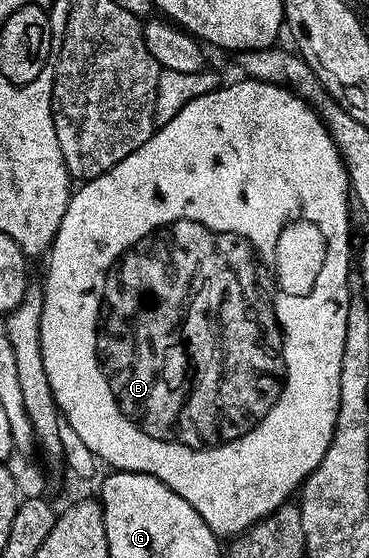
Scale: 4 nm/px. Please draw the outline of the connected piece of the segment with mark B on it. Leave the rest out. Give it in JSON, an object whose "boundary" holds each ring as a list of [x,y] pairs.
{"boundary":[[[239,77],[239,80],[237,80],[237,81],[236,81],[236,83],[231,83],[231,84],[229,84],[229,85],[228,85],[228,87],[226,87],[226,85],[220,85],[220,86],[218,86],[218,87],[216,87],[216,88],[215,88],[215,90],[214,90],[214,91],[210,91],[210,92],[209,92],[209,93],[205,93],[205,94],[204,94],[204,95],[202,95],[202,96],[201,96],[201,97],[197,97],[197,101],[189,101],[189,105],[185,105],[185,109],[181,109],[181,113],[177,113],[177,117],[173,117],[173,121],[169,121],[169,122],[168,122],[168,123],[164,123],[164,124],[162,124],[162,126],[160,126],[160,127],[159,127],[159,128],[158,128],[158,130],[156,130],[156,132],[155,132],[155,134],[153,134],[153,135],[151,135],[151,136],[150,136],[150,137],[149,137],[149,141],[145,141],[145,145],[141,145],[141,149],[137,149],[137,150],[136,150],[136,151],[134,151],[134,152],[133,152],[133,153],[129,153],[129,157],[125,157],[125,158],[124,158],[124,159],[122,159],[122,161],[121,161],[121,162],[119,162],[119,163],[118,163],[118,164],[117,164],[117,165],[113,165],[113,169],[109,169],[109,170],[108,170],[108,171],[106,171],[106,173],[105,173],[105,174],[104,174],[104,175],[99,175],[99,176],[98,176],[98,177],[97,177],[97,178],[95,178],[95,179],[88,179],[88,180],[86,180],[86,182],[84,182],[84,183],[83,183],[83,184],[82,184],[82,186],[80,186],[80,187],[83,187],[83,188],[81,188],[81,189],[80,189],[80,191],[79,191],[79,188],[78,188],[78,190],[76,190],[76,191],[75,191],[75,192],[74,192],[74,194],[72,194],[72,197],[71,197],[71,200],[70,200],[70,201],[69,201],[69,205],[68,205],[68,206],[67,206],[67,208],[66,208],[66,209],[65,209],[65,217],[64,217],[64,218],[63,218],[63,220],[62,220],[62,221],[61,221],[61,225],[60,225],[60,226],[59,226],[59,228],[58,228],[58,229],[57,229],[57,233],[56,233],[56,234],[55,234],[55,239],[54,239],[54,241],[53,241],[53,242],[52,242],[52,243],[51,243],[51,250],[50,250],[50,252],[49,252],[49,260],[50,260],[50,259],[51,259],[51,264],[49,264],[49,265],[48,265],[48,267],[47,267],[47,279],[46,279],[46,278],[45,278],[45,294],[44,294],[44,297],[43,297],[43,312],[42,312],[42,313],[41,313],[41,361],[45,361],[45,377],[47,377],[47,378],[48,378],[48,379],[49,379],[49,389],[50,389],[50,390],[51,390],[51,392],[52,392],[52,393],[53,393],[53,397],[54,397],[54,398],[55,398],[55,403],[56,403],[56,404],[57,404],[57,405],[58,405],[58,406],[59,406],[59,414],[60,414],[60,416],[62,416],[62,418],[63,418],[63,419],[64,419],[64,420],[66,420],[66,421],[67,421],[67,423],[68,423],[68,424],[69,424],[69,425],[71,425],[71,426],[72,426],[72,427],[73,427],[73,430],[74,430],[74,432],[76,432],[76,433],[77,433],[77,434],[78,434],[78,436],[79,436],[79,437],[81,437],[81,441],[83,441],[83,442],[84,442],[84,443],[85,443],[85,445],[86,445],[86,446],[87,446],[87,447],[88,447],[88,448],[89,448],[89,450],[91,450],[91,451],[92,451],[92,453],[93,453],[93,454],[94,454],[94,455],[95,455],[95,458],[96,458],[96,460],[99,460],[99,461],[102,461],[102,462],[103,462],[103,463],[104,463],[104,461],[105,461],[105,462],[107,462],[107,463],[108,463],[108,465],[109,465],[109,466],[108,466],[108,468],[111,468],[111,469],[114,469],[114,470],[117,470],[117,471],[136,471],[136,472],[137,472],[137,473],[149,473],[149,474],[150,474],[150,475],[152,475],[152,476],[153,476],[153,477],[157,477],[157,481],[161,481],[161,482],[162,482],[162,483],[164,483],[164,484],[165,484],[165,485],[169,485],[169,489],[173,489],[173,493],[177,493],[177,494],[178,494],[178,495],[180,495],[180,496],[181,496],[181,497],[185,497],[185,501],[189,501],[189,505],[193,505],[193,509],[197,509],[197,513],[198,513],[198,514],[199,514],[199,516],[200,516],[200,517],[201,517],[201,518],[202,518],[202,519],[203,519],[203,520],[204,520],[204,521],[205,521],[205,525],[209,525],[209,529],[210,529],[210,530],[211,530],[211,532],[213,532],[213,534],[214,534],[214,535],[216,535],[216,536],[217,536],[217,537],[224,537],[224,536],[223,536],[223,535],[227,535],[227,536],[226,536],[226,537],[234,537],[234,536],[237,536],[237,535],[240,535],[240,534],[241,534],[241,533],[242,533],[242,531],[248,531],[248,530],[249,530],[249,528],[250,528],[250,527],[252,527],[252,525],[254,525],[254,524],[255,524],[255,523],[259,523],[259,522],[260,522],[260,521],[262,521],[262,519],[265,519],[265,518],[267,518],[267,516],[269,516],[269,515],[271,515],[271,514],[273,514],[273,512],[275,512],[275,511],[276,511],[276,509],[277,509],[277,508],[278,508],[278,507],[282,507],[282,506],[283,506],[283,504],[284,504],[284,503],[286,503],[286,502],[288,502],[288,500],[290,500],[290,499],[291,499],[291,498],[292,498],[292,496],[294,496],[294,495],[295,495],[295,494],[296,494],[296,492],[298,492],[298,491],[299,491],[299,490],[300,490],[300,488],[302,488],[302,486],[303,486],[303,483],[304,483],[304,481],[305,481],[305,480],[306,480],[306,479],[308,479],[308,478],[309,478],[309,477],[310,477],[310,476],[311,476],[311,474],[312,474],[312,473],[313,473],[313,469],[317,469],[317,465],[321,465],[321,457],[325,457],[325,449],[329,449],[329,441],[333,441],[333,429],[334,429],[334,428],[335,428],[335,426],[336,426],[336,425],[337,425],[337,409],[338,409],[338,408],[339,408],[339,402],[340,402],[340,401],[341,401],[341,359],[342,359],[342,358],[343,358],[343,357],[345,357],[345,325],[346,325],[346,324],[347,324],[347,318],[348,318],[348,317],[349,317],[349,305],[350,305],[350,304],[351,304],[351,296],[352,296],[352,294],[353,294],[353,288],[351,288],[351,275],[352,275],[352,279],[353,279],[353,249],[352,249],[352,253],[351,253],[351,207],[350,207],[350,205],[349,205],[349,204],[347,204],[347,195],[348,195],[348,199],[349,199],[349,192],[350,192],[350,191],[351,191],[351,180],[350,180],[350,179],[348,179],[348,177],[347,177],[347,166],[346,166],[346,165],[344,165],[344,164],[343,164],[343,158],[342,158],[342,157],[340,157],[340,155],[339,155],[339,150],[338,150],[338,149],[337,149],[337,145],[336,145],[336,144],[335,144],[335,142],[334,142],[334,141],[333,141],[333,137],[332,137],[332,136],[331,136],[331,135],[330,135],[330,133],[329,133],[329,132],[328,132],[328,131],[327,131],[327,126],[325,126],[325,125],[324,125],[324,124],[323,124],[323,118],[322,118],[322,117],[321,117],[321,116],[319,116],[319,115],[318,115],[318,113],[316,113],[316,111],[314,111],[314,109],[313,109],[313,108],[311,108],[311,107],[308,107],[308,105],[307,105],[307,102],[305,102],[305,101],[304,101],[304,100],[303,100],[303,98],[302,98],[302,97],[301,97],[301,96],[299,96],[299,95],[297,95],[297,94],[295,94],[295,92],[294,92],[294,91],[292,91],[292,90],[291,90],[291,88],[289,88],[289,87],[281,87],[281,86],[279,86],[279,84],[278,84],[278,83],[266,83],[266,82],[265,82],[265,81],[261,81],[261,80],[260,80],[260,79],[249,79],[249,78],[246,78],[246,77]]]}

